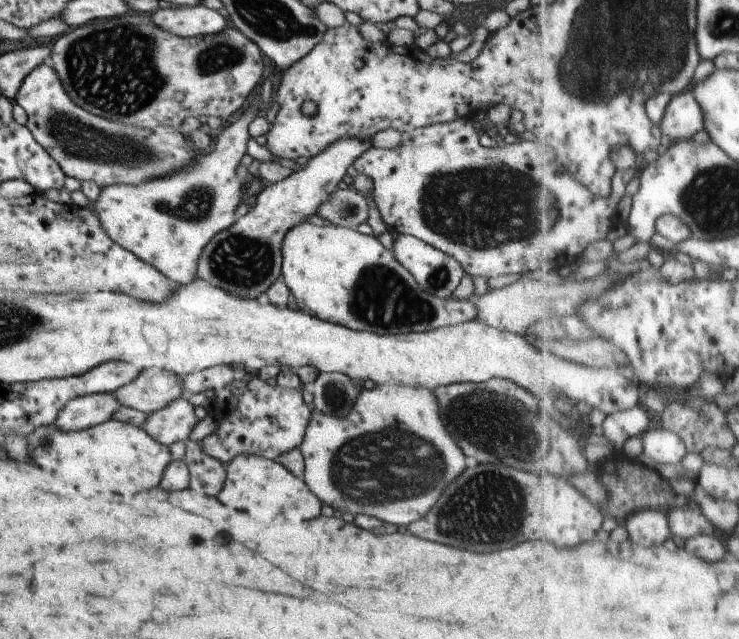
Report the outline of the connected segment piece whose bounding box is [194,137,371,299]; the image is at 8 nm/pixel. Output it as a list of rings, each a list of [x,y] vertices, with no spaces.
[[[341,137],[323,147],[316,155],[313,155],[303,166],[303,169],[289,172],[279,182],[264,184],[259,192],[257,201],[252,209],[237,220],[227,230],[218,232],[209,239],[209,242],[201,249],[197,257],[194,272],[195,281],[203,281],[215,288],[224,290],[234,297],[257,298],[280,276],[280,242],[285,231],[292,226],[306,221],[307,216],[316,214],[317,207],[335,190],[337,182],[343,178],[345,170],[354,160],[370,147],[369,139],[356,139],[355,137]]]

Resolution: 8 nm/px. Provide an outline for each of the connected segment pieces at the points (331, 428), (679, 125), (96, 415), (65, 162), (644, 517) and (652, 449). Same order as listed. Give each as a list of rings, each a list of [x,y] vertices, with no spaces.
[[[393,383],[378,384],[370,390],[360,387],[355,404],[345,418],[327,416],[315,410],[310,412],[298,447],[304,464],[301,480],[317,500],[333,510],[375,516],[389,526],[407,526],[423,518],[449,480],[465,468],[465,456],[440,421],[432,392]]]
[[[683,91],[673,97],[658,127],[673,141],[692,139],[697,132],[706,130],[706,114],[695,95]]]
[[[113,393],[83,395],[67,401],[53,424],[62,431],[82,431],[108,421],[121,405]]]
[[[43,63],[25,75],[13,102],[26,112],[27,130],[33,135],[35,142],[38,142],[39,146],[42,146],[43,150],[46,150],[47,154],[59,165],[64,176],[71,176],[79,182],[83,179],[95,181],[99,188],[111,183],[138,183],[143,179],[164,175],[190,163],[190,160],[197,154],[187,137],[170,126],[159,125],[154,129],[142,129],[89,114],[67,96],[55,71]]]
[[[667,509],[637,510],[626,524],[633,542],[639,546],[651,548],[655,544],[665,544],[665,540],[673,536]]]
[[[653,428],[640,437],[643,452],[659,464],[681,464],[688,452],[686,442],[675,432],[666,428]]]

